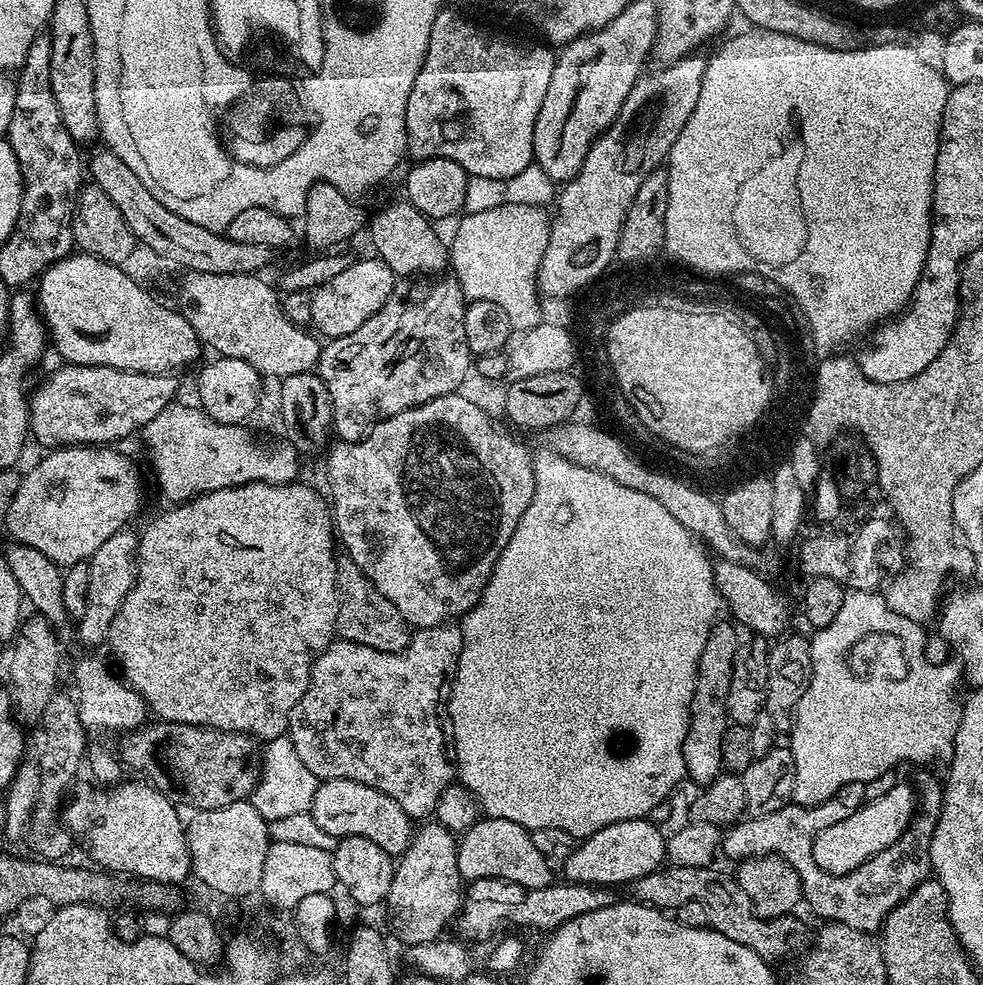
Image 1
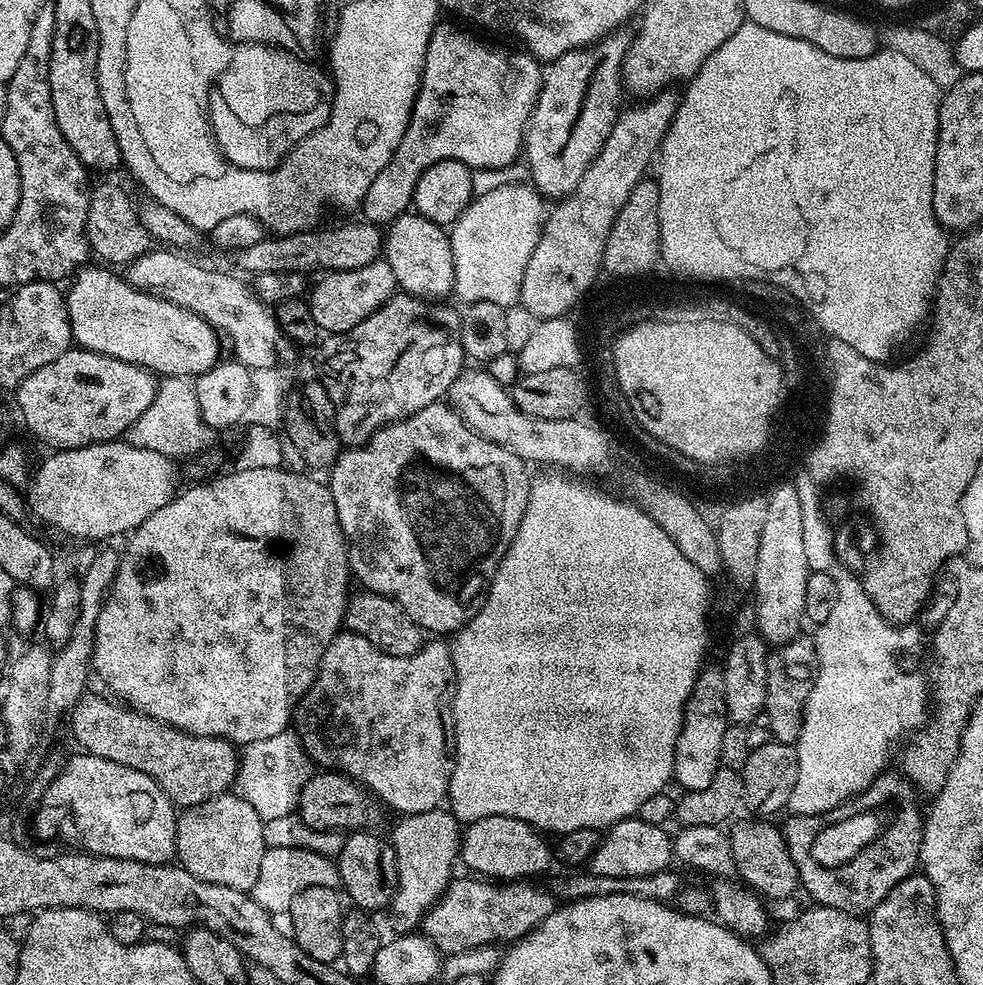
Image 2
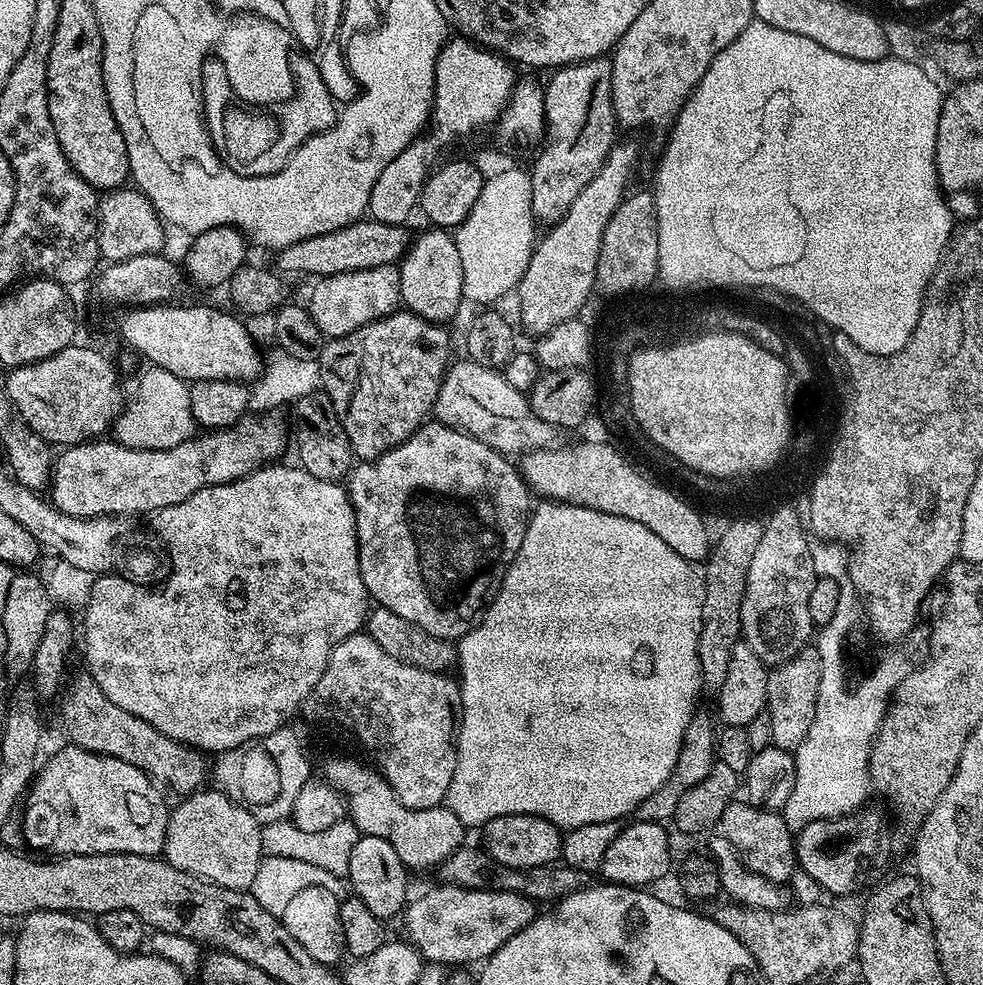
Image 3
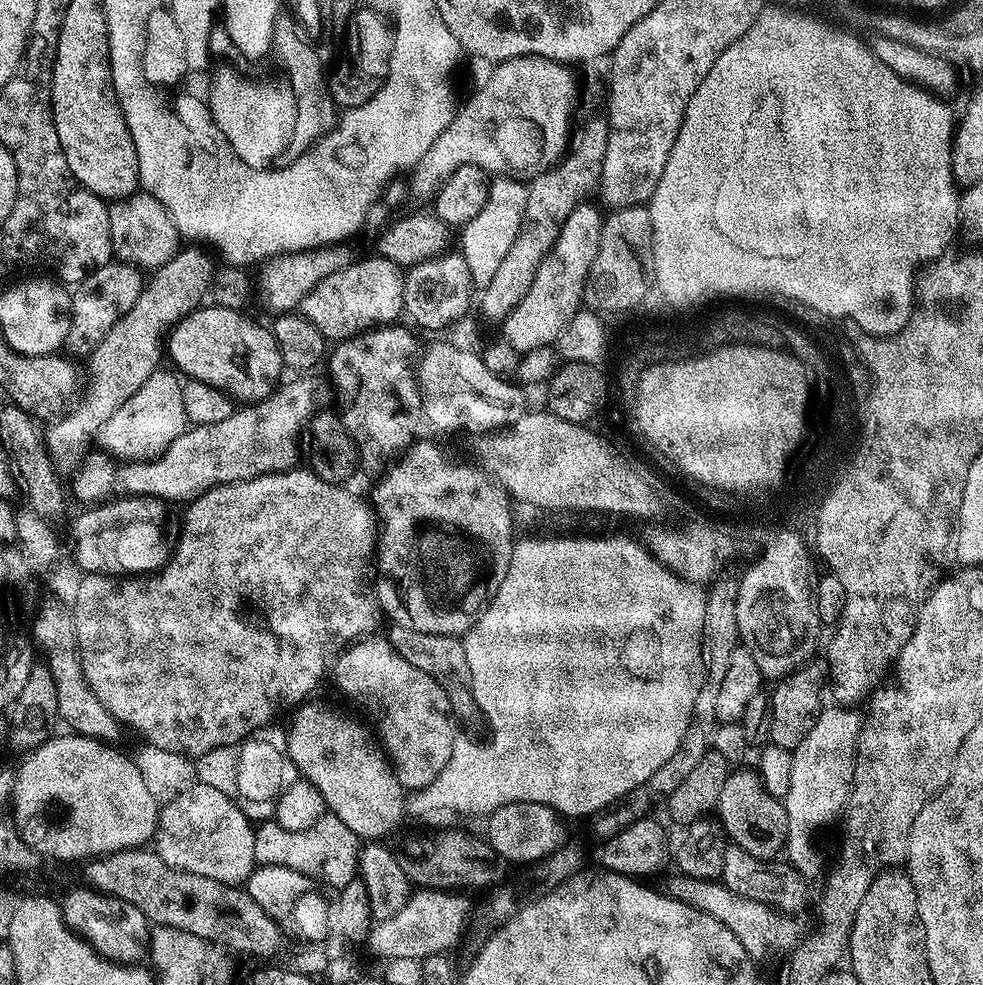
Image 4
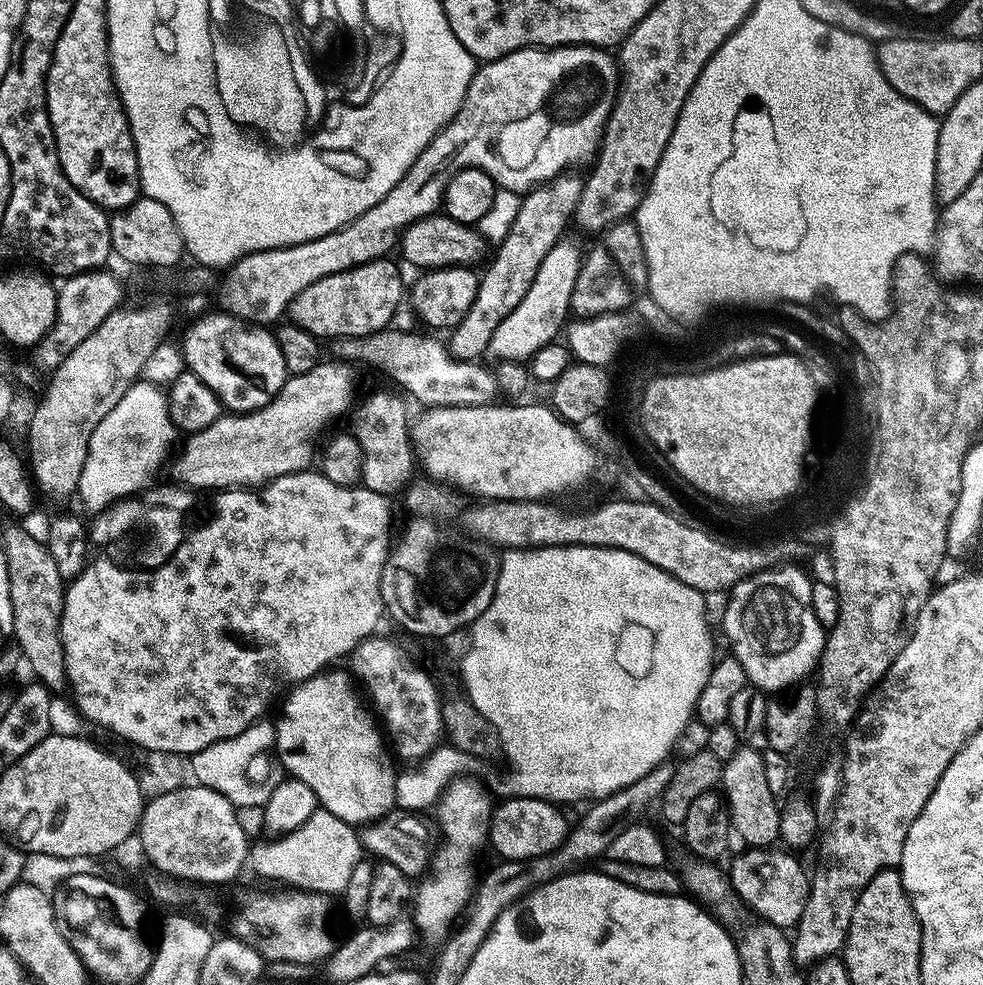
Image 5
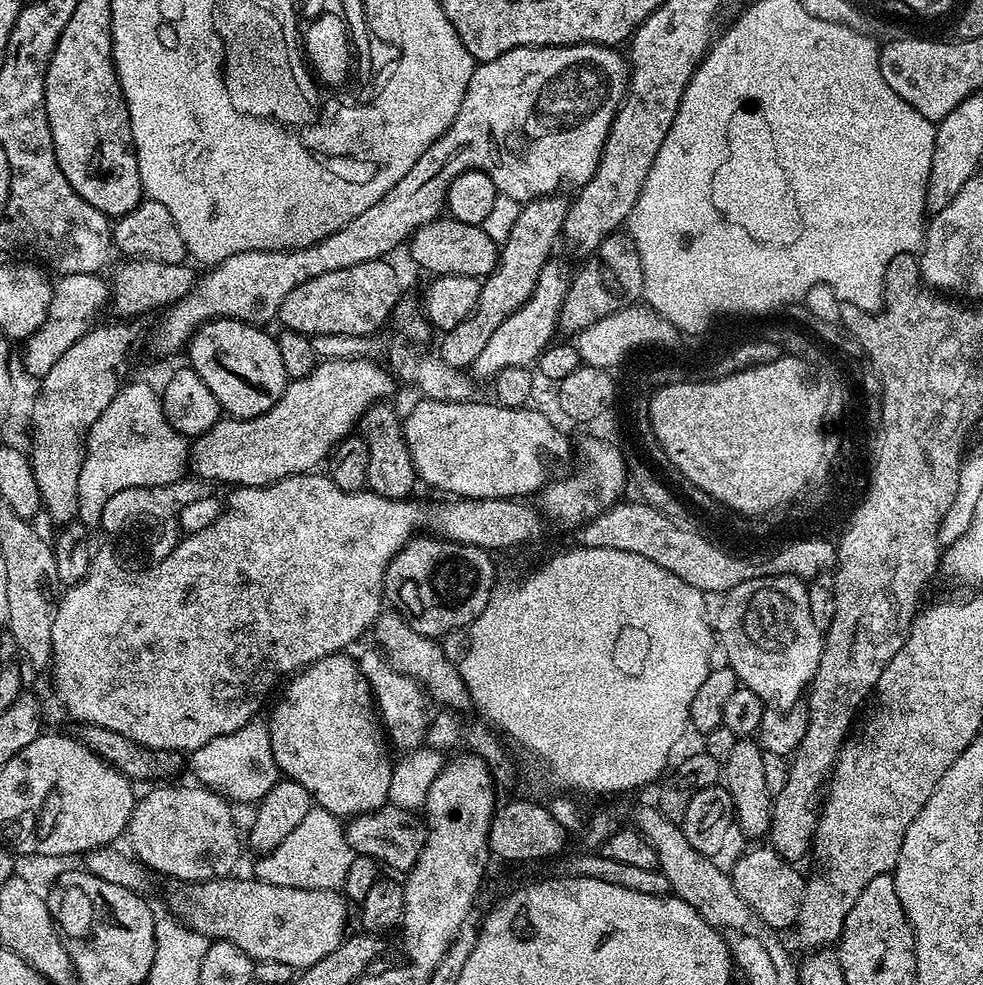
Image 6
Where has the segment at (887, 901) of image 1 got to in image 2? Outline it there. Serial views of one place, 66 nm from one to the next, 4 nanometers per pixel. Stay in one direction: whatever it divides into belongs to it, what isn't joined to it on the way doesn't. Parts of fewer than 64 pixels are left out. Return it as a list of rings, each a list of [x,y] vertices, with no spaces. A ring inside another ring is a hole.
[[[885,770],[880,773],[874,783],[855,799],[850,799],[844,804],[836,807],[835,815],[853,816],[859,812],[869,810],[880,810],[883,804],[888,804],[891,800],[896,800],[904,792],[904,797],[900,800],[900,809],[896,812],[896,817],[892,820],[892,825],[887,825],[886,830],[881,831],[876,837],[876,841],[870,846],[869,854],[855,856],[851,862],[844,864],[841,868],[827,868],[818,862],[810,854],[810,846],[814,838],[828,824],[832,823],[834,816],[831,812],[824,812],[820,816],[794,816],[789,815],[788,821],[782,824],[784,841],[788,844],[790,854],[794,858],[794,866],[800,875],[800,882],[803,891],[808,891],[813,896],[817,905],[842,910],[851,916],[863,917],[870,914],[902,882],[907,876],[913,875],[917,871],[920,863],[920,847],[922,846],[922,834],[924,833],[925,813],[920,812],[920,800],[915,788],[909,786],[907,776],[896,770]]]

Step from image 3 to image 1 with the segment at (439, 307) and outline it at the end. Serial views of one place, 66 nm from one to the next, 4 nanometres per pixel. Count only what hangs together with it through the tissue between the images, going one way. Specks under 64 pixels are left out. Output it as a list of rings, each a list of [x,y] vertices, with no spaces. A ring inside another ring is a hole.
[[[399,199],[386,205],[376,217],[371,217],[375,255],[383,264],[390,266],[392,275],[397,278],[428,278],[443,273],[450,264],[449,245],[440,241],[439,234],[432,229],[435,228],[433,221],[409,204],[407,199]]]

